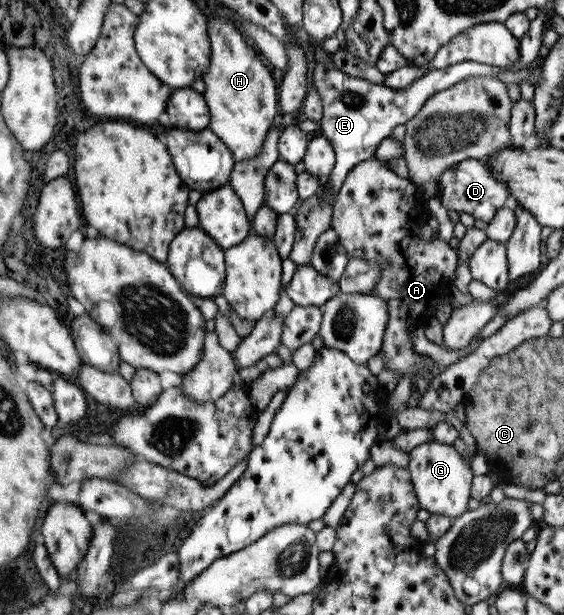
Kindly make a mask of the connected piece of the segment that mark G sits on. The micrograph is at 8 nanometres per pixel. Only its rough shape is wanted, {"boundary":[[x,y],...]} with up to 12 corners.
{"boundary":[[435,441],[409,453],[420,508],[455,520],[467,509],[472,472]]}

